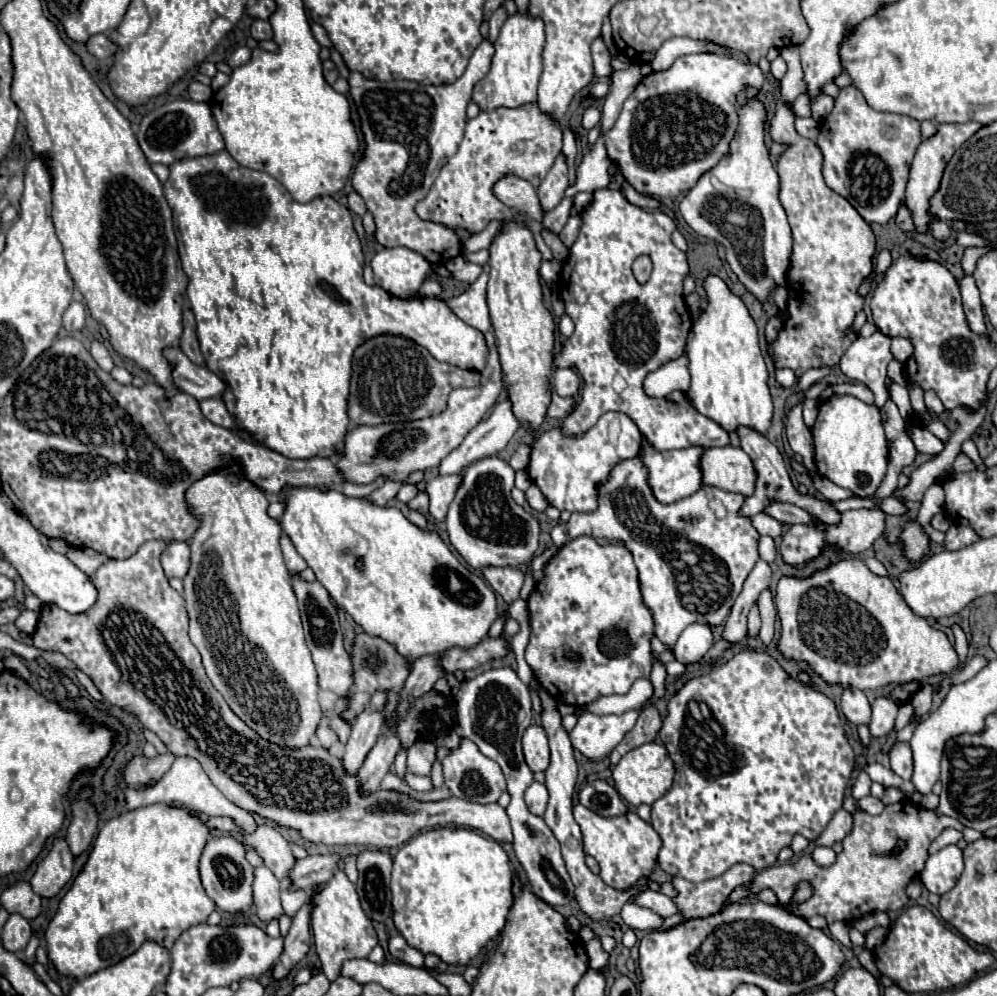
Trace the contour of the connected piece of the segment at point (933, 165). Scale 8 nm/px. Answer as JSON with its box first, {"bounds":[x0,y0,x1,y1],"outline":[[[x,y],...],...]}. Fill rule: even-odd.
{"bounds":[903,121,981,233],"outline":[[[973,121],[971,123],[943,123],[943,125],[939,125],[937,133],[931,139],[921,141],[921,145],[915,153],[915,159],[911,163],[909,183],[907,183],[907,191],[905,191],[905,199],[903,199],[903,205],[911,211],[915,233],[929,231],[929,225],[935,219],[933,213],[929,211],[929,205],[931,205],[931,197],[935,195],[935,189],[939,189],[943,169],[945,169],[947,161],[953,157],[955,149],[959,149],[959,145],[963,145],[963,141],[971,139],[979,129],[981,129],[981,123],[973,123]]]}

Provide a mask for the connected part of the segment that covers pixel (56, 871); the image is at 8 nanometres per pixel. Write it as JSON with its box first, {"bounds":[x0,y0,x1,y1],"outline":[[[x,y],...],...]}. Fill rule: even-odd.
{"bounds":[31,839,73,897],"outline":[[[55,839],[49,855],[39,863],[31,887],[39,897],[55,897],[73,877],[73,855],[65,839]]]}

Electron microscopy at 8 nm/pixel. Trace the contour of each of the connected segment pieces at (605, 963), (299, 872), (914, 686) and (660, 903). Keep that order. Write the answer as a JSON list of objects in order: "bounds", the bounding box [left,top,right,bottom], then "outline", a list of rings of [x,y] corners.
[{"bounds":[585,937,609,973],"outline":[[[593,937],[591,941],[585,943],[585,953],[589,957],[589,967],[595,969],[597,973],[605,973],[609,967],[609,953],[603,951],[601,947],[601,939]]]},{"bounds":[291,853,341,891],"outline":[[[337,853],[333,855],[309,855],[307,859],[297,861],[297,865],[291,871],[293,887],[309,891],[321,881],[329,881],[339,867],[341,857]]]},{"bounds":[889,681,919,705],"outline":[[[909,681],[909,683],[903,683],[903,685],[897,685],[891,693],[889,693],[889,697],[897,703],[897,705],[903,705],[903,703],[907,703],[907,701],[911,701],[911,697],[913,697],[913,693],[919,689],[919,681]]]},{"bounds":[633,887,677,917],"outline":[[[645,887],[639,895],[635,895],[633,901],[637,905],[643,905],[643,907],[651,909],[653,913],[659,913],[659,917],[669,917],[669,915],[677,913],[677,907],[675,907],[671,897],[667,897],[663,893],[657,893],[657,891],[649,889],[649,887]]]}]

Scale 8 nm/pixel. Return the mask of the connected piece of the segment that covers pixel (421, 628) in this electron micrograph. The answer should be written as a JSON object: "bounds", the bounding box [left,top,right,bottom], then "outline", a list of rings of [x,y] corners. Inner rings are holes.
{"bounds":[279,487,497,663],"outline":[[[283,487],[279,499],[285,501],[281,527],[297,553],[315,571],[317,581],[365,633],[397,645],[399,653],[407,657],[409,663],[421,655],[441,653],[455,645],[475,647],[487,637],[491,623],[497,619],[495,593],[453,555],[449,545],[435,531],[419,529],[397,507],[379,507],[363,497],[347,497],[337,489]],[[357,561],[363,563],[359,569],[355,567]],[[453,579],[461,583],[457,585]]]}

